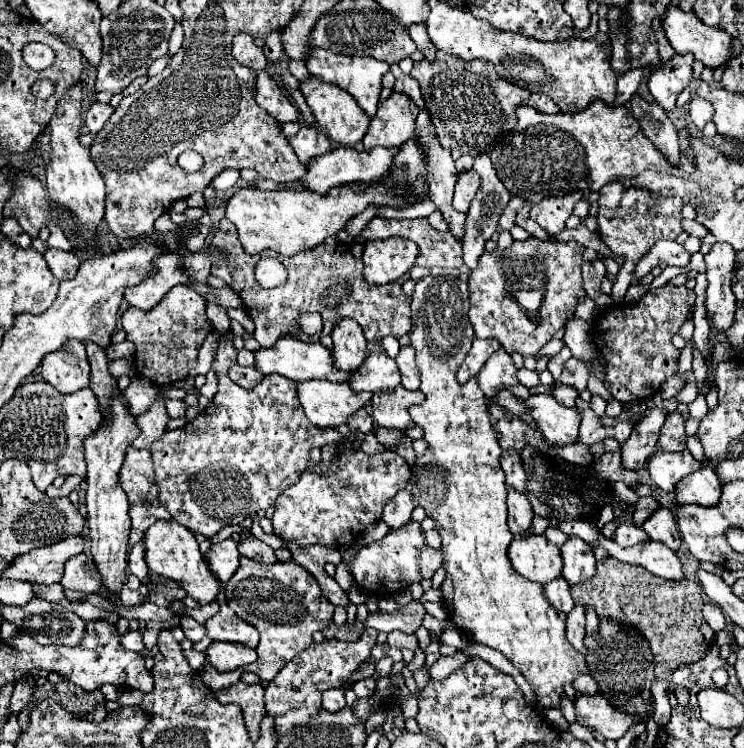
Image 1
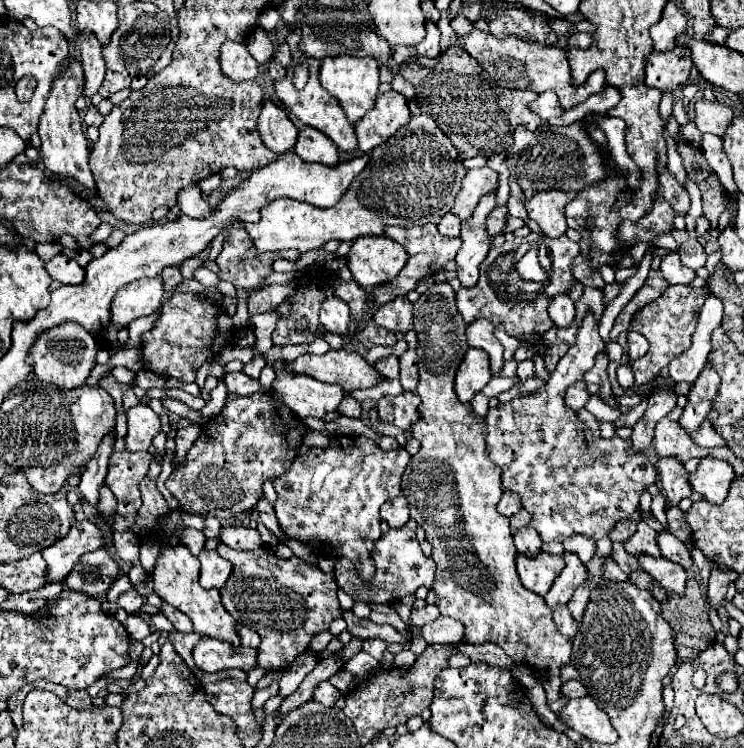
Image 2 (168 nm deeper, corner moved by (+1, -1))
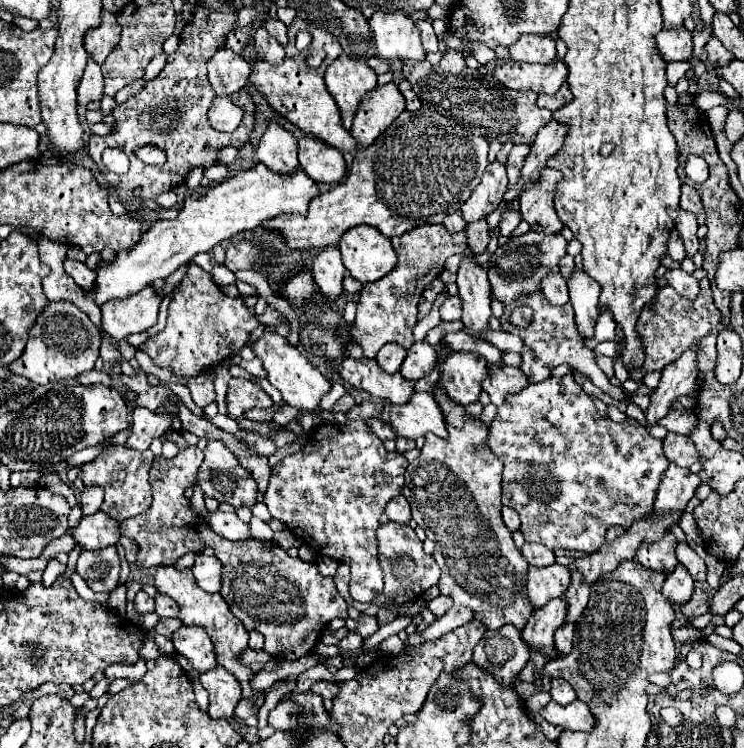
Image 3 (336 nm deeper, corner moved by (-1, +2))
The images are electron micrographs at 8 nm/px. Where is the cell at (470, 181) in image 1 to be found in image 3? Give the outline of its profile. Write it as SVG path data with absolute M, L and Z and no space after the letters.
M492 161L486 167L486 173L482 175L480 185L474 189L470 199L462 205L462 217L464 221L472 223L478 219L484 219L494 209L498 209L502 201L502 193L508 189L508 177L506 167L498 161Z

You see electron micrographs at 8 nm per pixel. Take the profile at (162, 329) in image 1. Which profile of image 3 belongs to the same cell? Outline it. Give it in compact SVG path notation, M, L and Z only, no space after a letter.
M196 263L186 265L186 269L186 277L172 291L164 331L148 339L138 349L148 353L158 367L168 367L174 375L196 377L202 371L222 363L226 357L238 353L248 343L250 331L258 327L258 319L246 309L242 299L224 295L212 281L210 273L202 271Z

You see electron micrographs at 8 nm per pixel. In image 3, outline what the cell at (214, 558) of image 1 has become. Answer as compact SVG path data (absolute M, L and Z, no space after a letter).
M202 553L196 555L196 563L192 565L192 575L198 583L208 593L220 591L220 579L222 579L222 565L216 557L206 557Z

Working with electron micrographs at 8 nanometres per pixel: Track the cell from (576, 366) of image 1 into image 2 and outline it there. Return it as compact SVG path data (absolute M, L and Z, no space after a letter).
M586 314L578 330L576 344L562 356L546 386L542 386L534 396L520 396L508 404L498 404L486 414L486 446L490 460L502 470L502 488L520 494L522 506L532 514L532 526L546 542L562 542L562 538L572 534L588 534L596 540L600 536L608 536L614 524L630 518L636 512L644 488L656 482L656 466L646 454L634 454L630 440L622 440L618 436L610 440L592 438L590 430L576 416L568 416L570 412L564 404L568 386L584 378L602 350L604 342L598 334L598 324L592 314Z

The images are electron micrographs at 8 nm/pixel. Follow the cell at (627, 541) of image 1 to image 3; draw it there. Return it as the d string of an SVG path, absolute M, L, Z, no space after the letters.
M666 533L654 545L644 545L642 549L638 549L636 559L644 567L650 567L650 569L666 569L670 573L678 565L678 559L676 559L676 553L674 553L676 551L676 545L678 545L678 539L672 533Z

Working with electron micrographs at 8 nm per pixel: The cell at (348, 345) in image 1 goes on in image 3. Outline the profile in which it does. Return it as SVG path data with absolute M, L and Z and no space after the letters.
M338 245L324 247L312 261L312 275L316 285L320 287L322 295L330 301L338 299L342 293L342 279L344 279L344 263L340 259Z

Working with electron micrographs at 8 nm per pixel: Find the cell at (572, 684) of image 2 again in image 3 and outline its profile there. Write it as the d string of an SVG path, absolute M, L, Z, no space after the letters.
M560 677L552 679L550 695L552 695L552 699L554 699L554 701L558 701L558 703L562 703L562 705L572 703L572 701L576 699L576 693L574 693L572 685L568 685L568 683L566 683L564 679L560 679Z

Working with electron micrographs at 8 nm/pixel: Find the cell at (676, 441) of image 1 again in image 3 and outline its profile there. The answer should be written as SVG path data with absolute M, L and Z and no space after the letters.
M668 433L664 437L664 455L670 463L676 463L678 467L690 467L692 463L700 461L700 453L696 451L696 445L678 433Z

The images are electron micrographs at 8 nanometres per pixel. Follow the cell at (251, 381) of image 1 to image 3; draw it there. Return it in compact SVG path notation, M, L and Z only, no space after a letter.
M230 379L226 401L228 401L228 417L234 421L244 417L244 413L252 407L268 409L274 405L274 401L262 391L262 387L248 379Z

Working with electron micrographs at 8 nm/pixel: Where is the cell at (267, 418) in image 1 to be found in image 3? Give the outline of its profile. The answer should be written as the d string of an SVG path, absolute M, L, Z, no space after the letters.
M208 441L204 455L206 459L198 471L198 485L202 491L236 509L254 507L258 495L256 481L240 467L234 453L230 453L222 441Z

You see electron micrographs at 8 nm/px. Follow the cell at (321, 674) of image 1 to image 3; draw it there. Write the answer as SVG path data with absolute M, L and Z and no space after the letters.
M252 697L252 699L242 699L238 705L236 705L236 717L250 725L250 727L256 727L258 723L258 709L262 707L264 703L264 697Z

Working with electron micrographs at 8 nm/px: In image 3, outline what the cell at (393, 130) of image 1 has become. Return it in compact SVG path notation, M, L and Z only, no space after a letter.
M394 83L376 85L362 97L350 133L358 145L368 147L402 111L404 97L398 87Z

